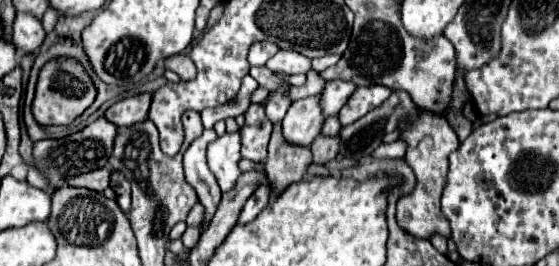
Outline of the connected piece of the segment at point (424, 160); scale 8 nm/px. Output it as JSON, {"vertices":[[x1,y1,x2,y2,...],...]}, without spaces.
{"vertices":[[420,112,420,116,414,122,406,120,400,128,404,130,400,138,408,142,408,152,404,158,416,174,416,188,410,196,400,198,396,206,398,226,408,234,414,234,416,238,424,238,424,240,434,234,450,238,450,226,446,224,446,218,442,216,442,210,440,210,440,196,442,196,442,188,446,186,448,156,460,144,458,136,450,128,450,124,440,114,434,114,434,112]]}

